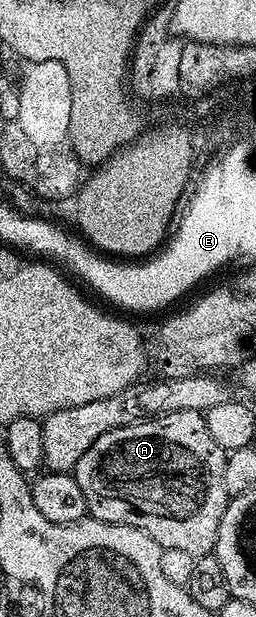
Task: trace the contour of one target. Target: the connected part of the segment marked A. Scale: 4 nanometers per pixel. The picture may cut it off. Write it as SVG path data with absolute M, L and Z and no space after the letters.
M177 410L173 414L157 416L153 420L140 420L138 424L130 424L124 428L109 430L109 434L101 434L101 438L97 438L97 442L93 442L93 446L89 446L89 450L85 450L85 454L81 454L81 458L75 463L73 475L75 484L81 486L81 494L85 494L87 511L94 519L110 524L124 524L125 526L139 528L145 534L149 534L149 538L156 540L160 548L164 550L172 548L175 552L184 552L188 558L194 558L210 556L215 551L217 530L221 526L221 518L225 514L229 499L225 490L226 457L227 453L221 446L217 446L217 442L213 442L213 437L209 435L209 426L204 413L194 412L193 410Z

